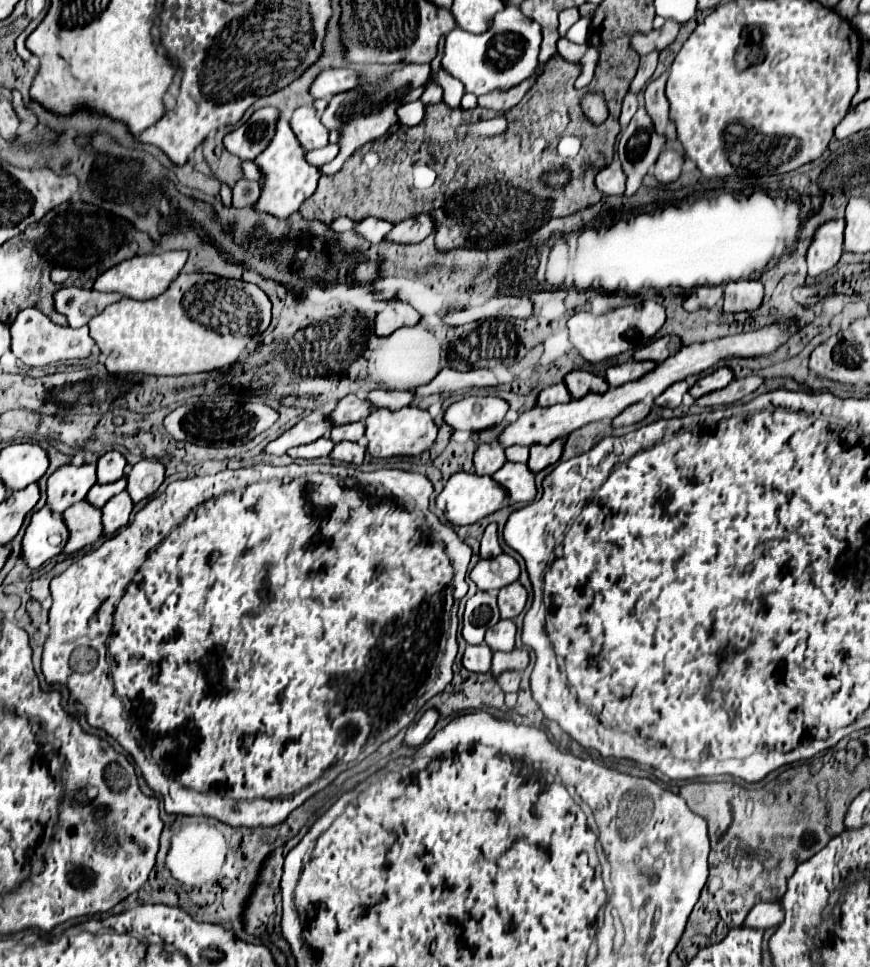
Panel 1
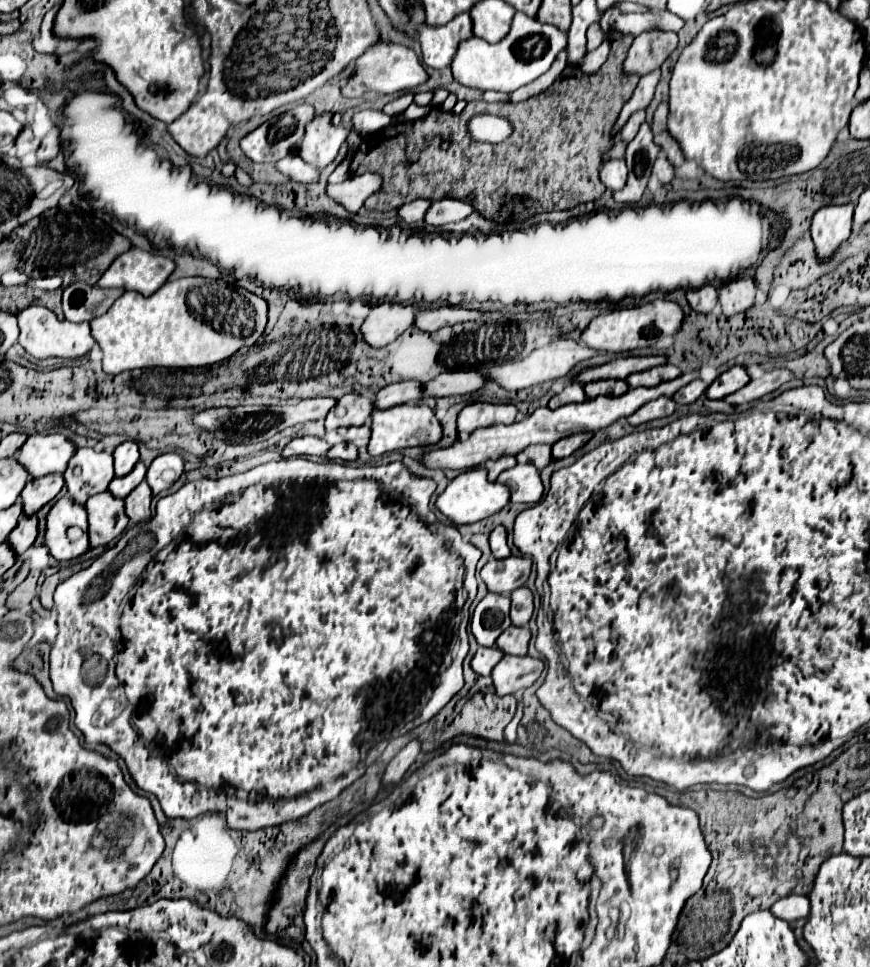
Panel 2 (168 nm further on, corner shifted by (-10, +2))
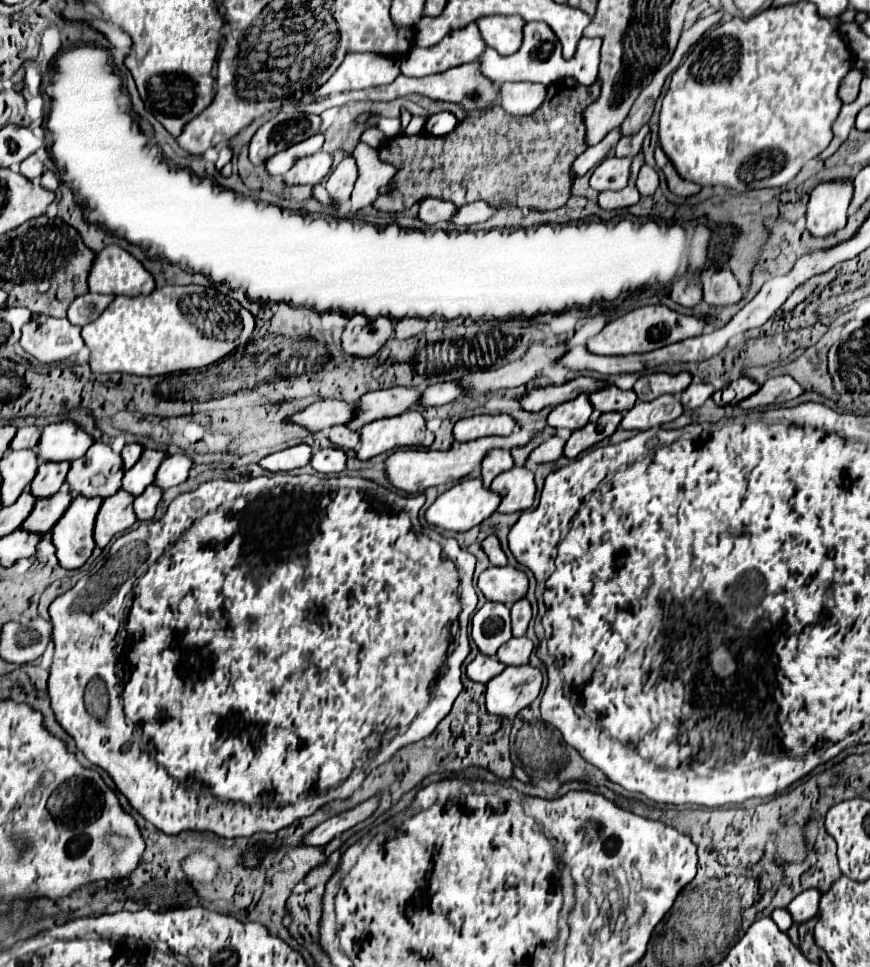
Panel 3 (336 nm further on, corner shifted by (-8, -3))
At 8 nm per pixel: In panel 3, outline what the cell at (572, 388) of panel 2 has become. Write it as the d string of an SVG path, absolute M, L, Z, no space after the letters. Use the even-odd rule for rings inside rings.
M579 394L577 398L563 402L551 410L547 416L547 424L553 428L569 428L577 430L589 422L589 416L593 412L593 406L589 402L587 394Z

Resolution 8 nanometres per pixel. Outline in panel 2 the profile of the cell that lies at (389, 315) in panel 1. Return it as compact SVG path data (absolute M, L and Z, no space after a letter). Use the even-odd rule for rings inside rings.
M393 301L375 303L361 325L361 337L371 347L385 347L413 325L413 317L413 305L401 305Z

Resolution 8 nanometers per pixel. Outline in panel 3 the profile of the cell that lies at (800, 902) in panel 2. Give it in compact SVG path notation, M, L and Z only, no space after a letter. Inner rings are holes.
M807 890L807 892L801 892L789 906L787 906L787 912L791 914L793 922L795 924L803 924L807 920L811 920L817 910L819 910L819 898L821 898L821 892L819 890Z

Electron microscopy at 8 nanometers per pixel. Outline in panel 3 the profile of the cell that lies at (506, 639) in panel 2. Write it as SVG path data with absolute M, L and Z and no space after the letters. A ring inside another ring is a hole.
M513 636L497 650L497 658L507 666L523 666L529 664L531 650L533 650L533 642L527 636L521 638Z

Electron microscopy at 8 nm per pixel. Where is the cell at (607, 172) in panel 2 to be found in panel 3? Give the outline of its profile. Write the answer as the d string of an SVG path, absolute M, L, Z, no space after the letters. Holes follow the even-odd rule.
M605 158L591 176L591 188L595 188L597 192L623 190L629 178L629 166L631 158Z

